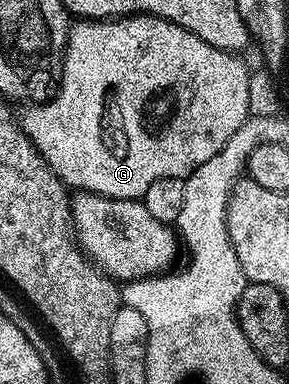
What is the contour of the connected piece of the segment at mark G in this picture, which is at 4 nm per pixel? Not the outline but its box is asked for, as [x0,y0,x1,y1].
[21,16,251,200]

